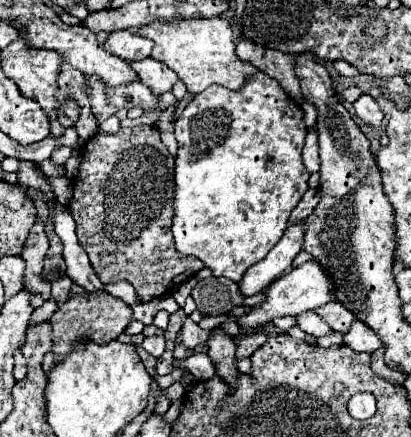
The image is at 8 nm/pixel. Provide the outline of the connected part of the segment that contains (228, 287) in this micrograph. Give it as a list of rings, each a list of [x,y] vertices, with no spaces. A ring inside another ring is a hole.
[[[216,276],[200,280],[192,290],[192,298],[204,316],[228,314],[236,306],[242,306],[246,300],[236,282]]]

